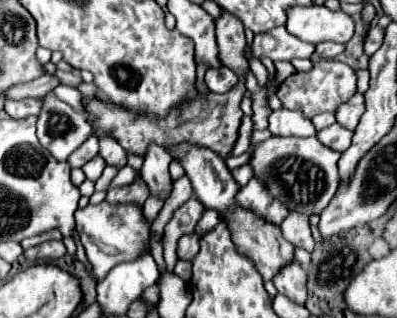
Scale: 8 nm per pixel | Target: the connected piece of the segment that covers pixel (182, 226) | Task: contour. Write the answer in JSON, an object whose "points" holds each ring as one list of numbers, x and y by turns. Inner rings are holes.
{"points":[[191,198,181,208,175,210,173,218,165,226,165,242,163,242,163,246,165,246,165,264,167,264,169,272,173,272,175,264,177,264,175,248,177,248,179,236,193,232,197,222,201,220,203,212,205,212,205,206,197,198]]}

